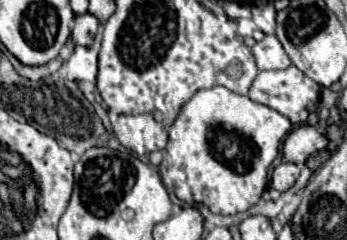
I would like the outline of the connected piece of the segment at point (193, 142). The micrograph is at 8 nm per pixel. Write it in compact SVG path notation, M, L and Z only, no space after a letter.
M223 86L199 90L169 126L169 142L163 150L163 162L159 164L161 180L167 190L173 190L175 196L187 204L205 204L215 214L247 212L269 186L269 168L291 130L293 124L285 116L265 104L253 102L249 96L231 92Z

